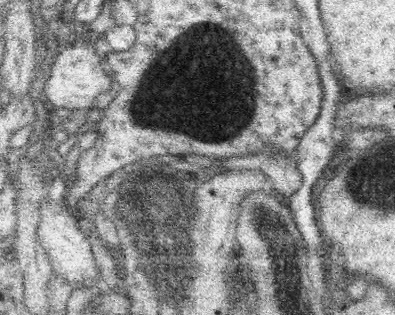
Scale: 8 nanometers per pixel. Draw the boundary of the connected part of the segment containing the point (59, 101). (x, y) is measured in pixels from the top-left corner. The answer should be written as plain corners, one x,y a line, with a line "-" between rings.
88,41
81,45
66,43
52,62
50,76
46,77
43,93
52,108
65,107
72,111
90,111
95,107
96,97
111,88
115,88
114,78
104,72
104,60
96,54
94,44

